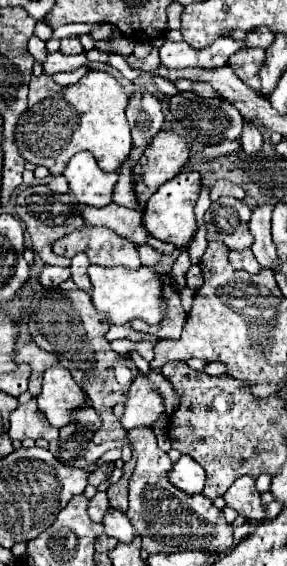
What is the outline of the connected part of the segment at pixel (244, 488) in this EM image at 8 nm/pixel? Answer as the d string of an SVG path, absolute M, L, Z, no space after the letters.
M251 476L237 478L223 498L229 508L237 510L237 514L247 520L263 520L265 516L265 506L261 504L259 492L255 490L255 480Z

